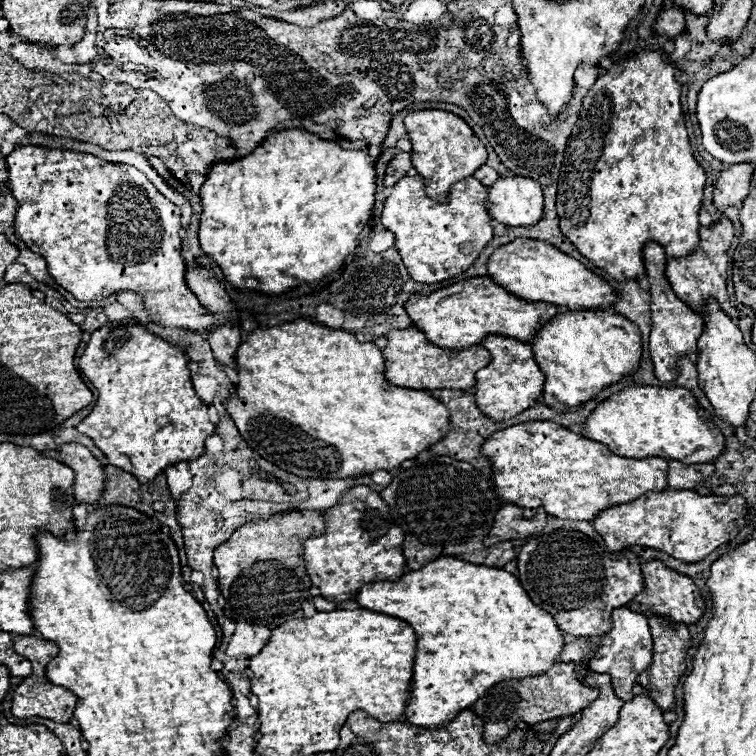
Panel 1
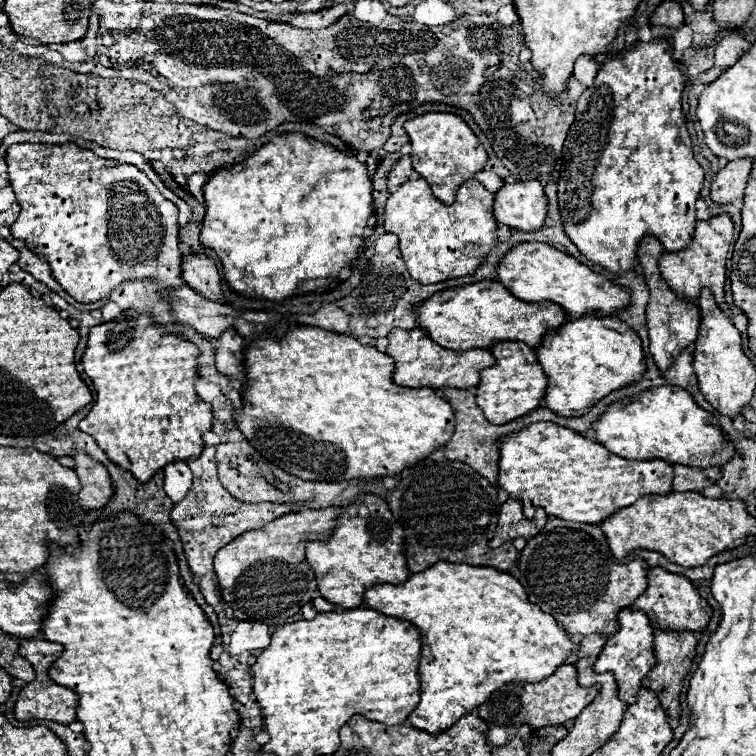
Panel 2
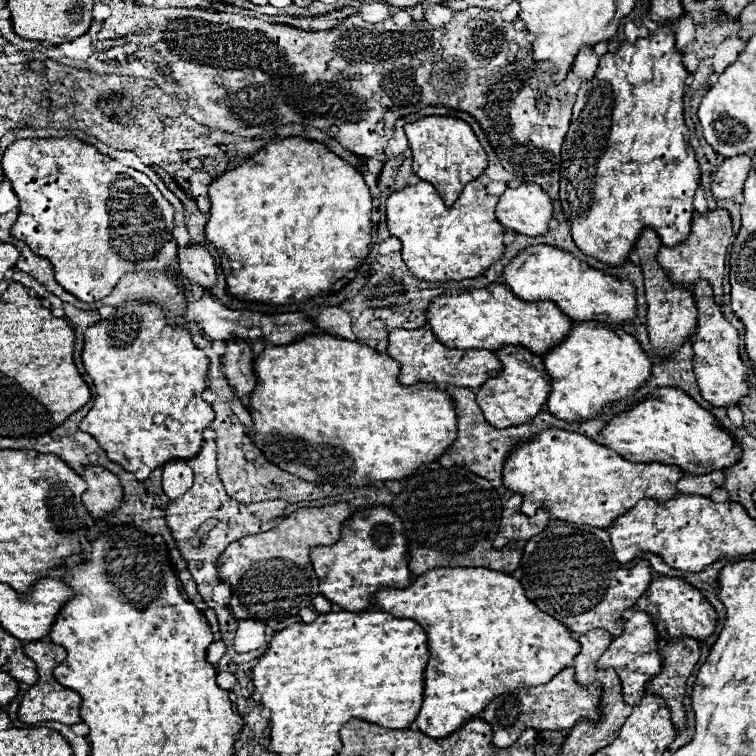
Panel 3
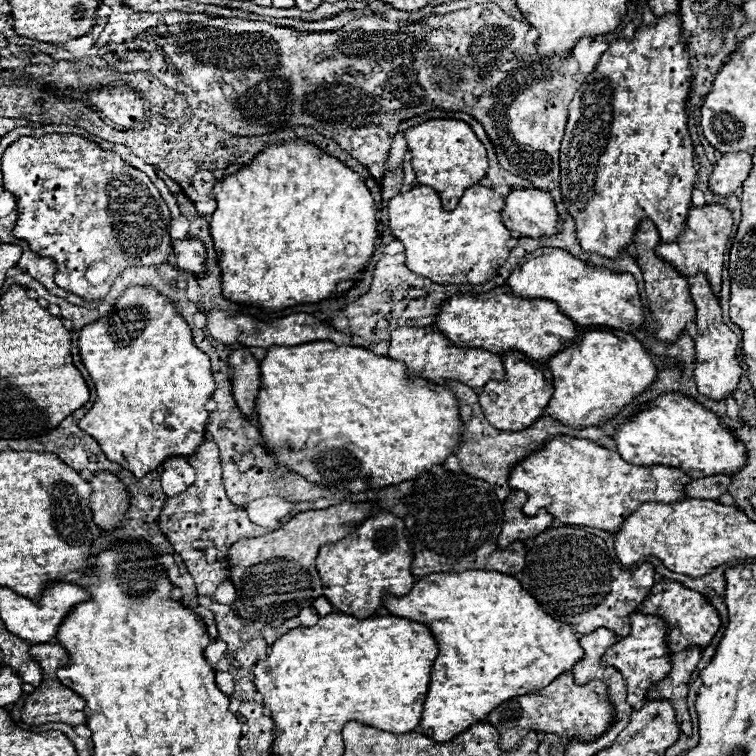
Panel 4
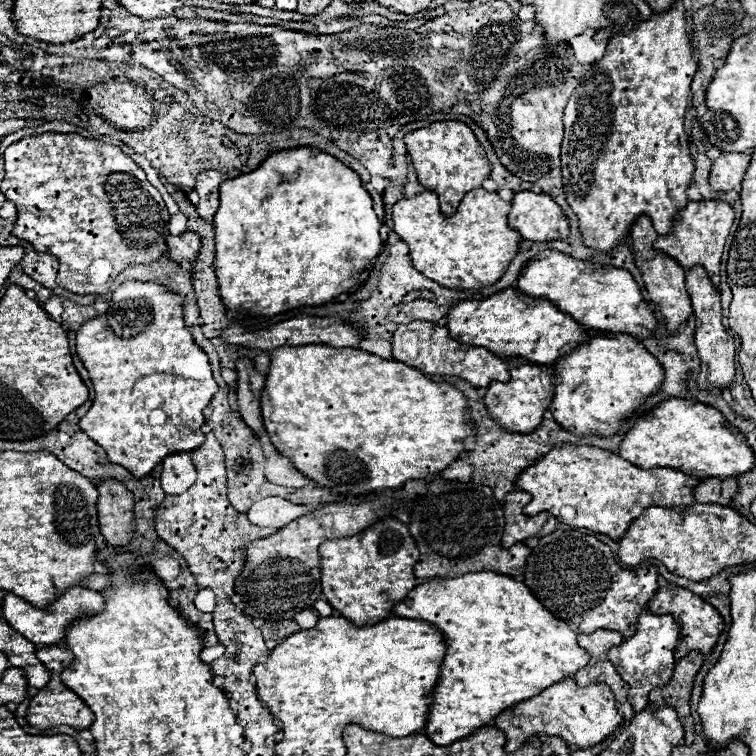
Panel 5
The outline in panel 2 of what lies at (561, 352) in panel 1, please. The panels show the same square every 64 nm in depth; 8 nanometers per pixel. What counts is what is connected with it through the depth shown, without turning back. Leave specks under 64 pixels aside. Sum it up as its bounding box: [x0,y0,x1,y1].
[536,316,646,416]

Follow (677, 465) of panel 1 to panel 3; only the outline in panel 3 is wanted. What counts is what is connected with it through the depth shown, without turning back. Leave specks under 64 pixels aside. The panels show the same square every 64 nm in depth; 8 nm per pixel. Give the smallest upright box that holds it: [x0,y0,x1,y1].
[676,470,724,496]

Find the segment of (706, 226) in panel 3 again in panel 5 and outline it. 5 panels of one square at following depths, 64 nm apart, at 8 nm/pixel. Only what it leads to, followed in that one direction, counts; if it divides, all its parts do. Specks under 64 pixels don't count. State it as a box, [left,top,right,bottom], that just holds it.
[654,200,734,284]

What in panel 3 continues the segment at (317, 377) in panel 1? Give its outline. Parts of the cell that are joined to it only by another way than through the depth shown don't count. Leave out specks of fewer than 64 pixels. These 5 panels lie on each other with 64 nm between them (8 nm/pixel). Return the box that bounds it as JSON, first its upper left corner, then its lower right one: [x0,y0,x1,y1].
[250,334,456,486]

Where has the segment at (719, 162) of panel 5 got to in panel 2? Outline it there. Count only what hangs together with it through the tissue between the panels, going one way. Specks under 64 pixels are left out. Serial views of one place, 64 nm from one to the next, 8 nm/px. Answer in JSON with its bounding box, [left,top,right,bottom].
[710,158,752,204]

